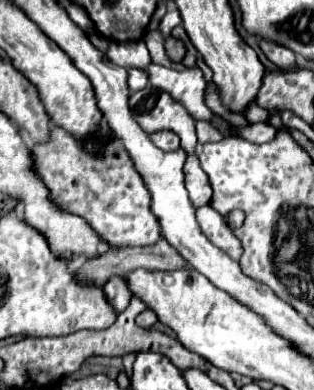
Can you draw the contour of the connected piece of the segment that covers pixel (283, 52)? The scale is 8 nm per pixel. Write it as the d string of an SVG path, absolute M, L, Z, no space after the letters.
M261 39L261 49L267 55L267 59L279 69L291 69L295 65L295 53L287 47L281 47L279 43L269 43L267 39Z

